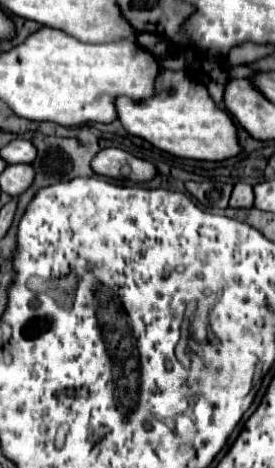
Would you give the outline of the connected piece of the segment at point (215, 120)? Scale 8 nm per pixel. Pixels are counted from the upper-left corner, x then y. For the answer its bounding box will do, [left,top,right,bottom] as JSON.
[118,69,242,161]

